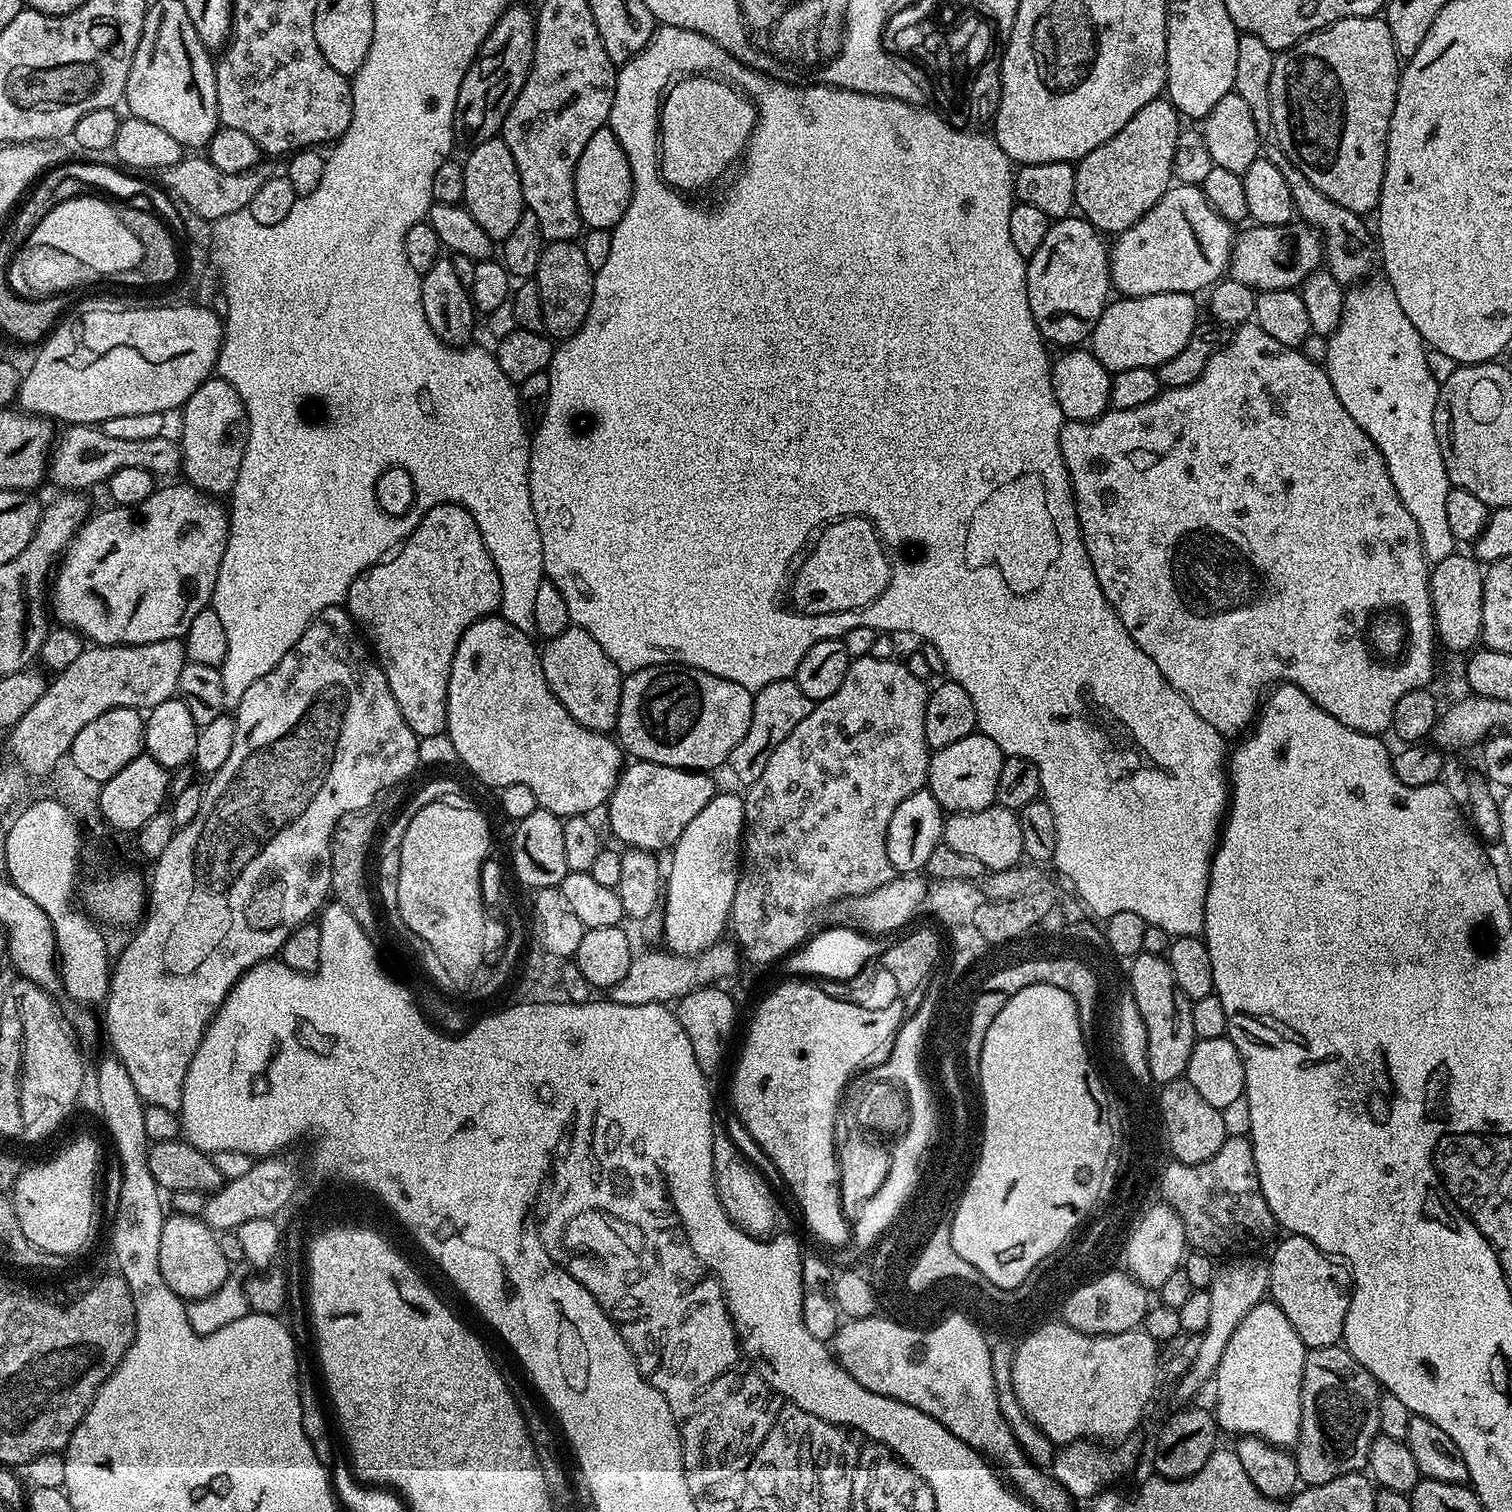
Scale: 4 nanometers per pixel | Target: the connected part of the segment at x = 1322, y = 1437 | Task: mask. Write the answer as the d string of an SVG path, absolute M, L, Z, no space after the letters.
M1331 1344L1325 1348L1310 1348L1304 1353L1302 1370L1302 1418L1300 1437L1294 1445L1298 1474L1305 1485L1330 1482L1342 1474L1360 1472L1368 1467L1370 1446L1380 1435L1380 1397L1382 1389L1371 1372L1357 1362L1348 1349Z

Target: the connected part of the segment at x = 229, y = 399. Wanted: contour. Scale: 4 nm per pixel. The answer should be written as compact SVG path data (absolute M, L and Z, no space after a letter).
M210 378L190 394L185 402L184 429L178 435L182 453L182 472L192 487L206 492L213 498L231 493L242 466L244 447L248 445L248 415L244 409L244 399L230 386L230 382Z

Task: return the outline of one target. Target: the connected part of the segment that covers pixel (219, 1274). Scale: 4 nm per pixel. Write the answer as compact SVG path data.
M172 1214L165 1219L162 1226L162 1246L158 1246L158 1266L162 1278L166 1278L166 1286L174 1290L181 1300L191 1302L201 1300L210 1294L214 1294L230 1278L228 1272L228 1260L224 1257L224 1252L220 1249L217 1233L204 1223L203 1219L195 1216L179 1216Z

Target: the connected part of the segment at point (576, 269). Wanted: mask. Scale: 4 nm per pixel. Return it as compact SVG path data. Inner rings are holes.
M576 242L549 243L536 267L534 281L541 296L543 331L557 341L567 340L583 326L592 305L594 269L586 262L583 247Z

